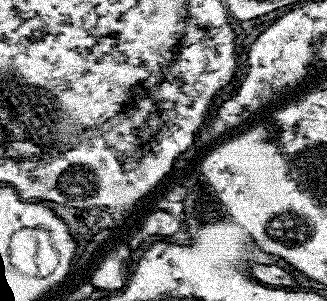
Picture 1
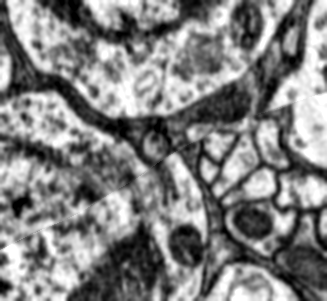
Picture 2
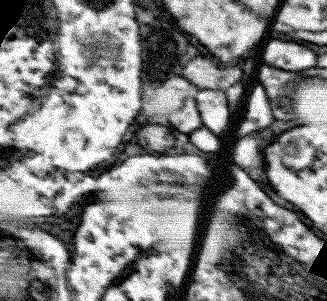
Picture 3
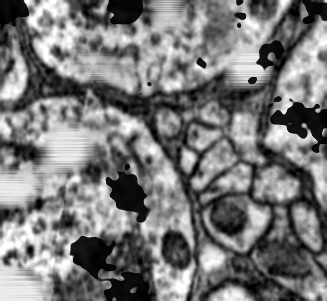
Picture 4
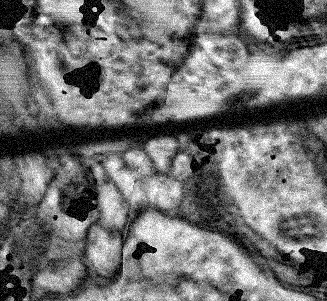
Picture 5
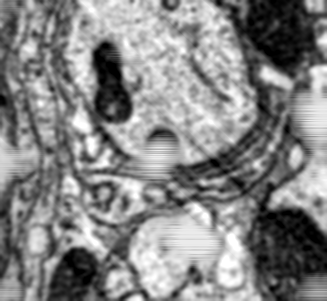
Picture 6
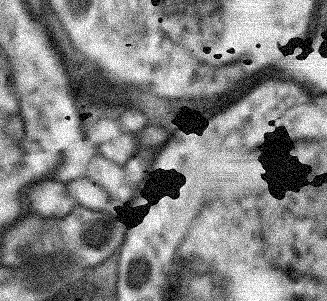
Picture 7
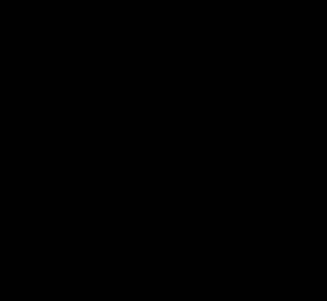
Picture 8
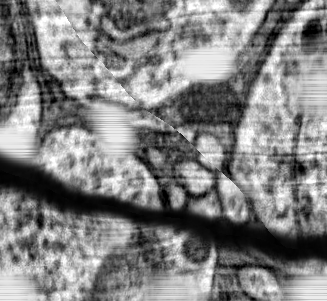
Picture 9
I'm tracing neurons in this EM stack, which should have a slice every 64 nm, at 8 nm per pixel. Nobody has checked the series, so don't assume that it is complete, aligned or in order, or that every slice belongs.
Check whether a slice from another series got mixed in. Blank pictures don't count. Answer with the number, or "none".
6

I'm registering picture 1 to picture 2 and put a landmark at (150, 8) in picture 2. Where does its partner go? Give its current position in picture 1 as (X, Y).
(298, 120)

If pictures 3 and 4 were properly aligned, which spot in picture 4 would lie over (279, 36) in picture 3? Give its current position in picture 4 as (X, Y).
(325, 211)

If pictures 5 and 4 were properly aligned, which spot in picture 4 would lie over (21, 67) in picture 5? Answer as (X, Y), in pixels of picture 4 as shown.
(64, 294)

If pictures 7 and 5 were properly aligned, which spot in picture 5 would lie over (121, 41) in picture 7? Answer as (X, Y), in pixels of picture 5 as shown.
(261, 179)

